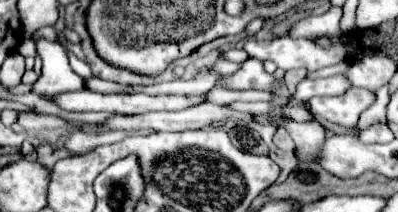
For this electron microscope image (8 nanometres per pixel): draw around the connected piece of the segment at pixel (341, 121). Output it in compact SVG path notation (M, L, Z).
M364 90L362 96L350 96L348 102L340 102L340 100L316 100L312 104L312 112L320 116L320 120L330 122L330 124L338 124L344 128L354 128L358 124L360 114L374 104L376 100L376 92L368 92Z

